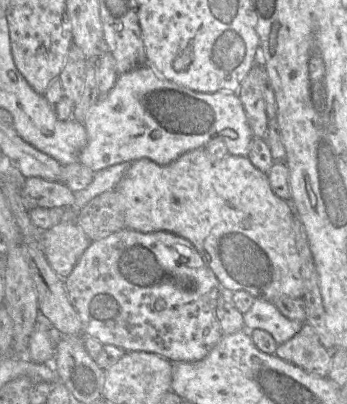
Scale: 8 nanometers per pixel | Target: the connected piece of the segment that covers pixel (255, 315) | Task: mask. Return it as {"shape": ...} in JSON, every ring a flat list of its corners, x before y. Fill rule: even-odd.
{"shape":[[254,299,243,319,245,330,265,330,278,345,290,340,302,328,302,322,286,318,271,301,265,299]]}

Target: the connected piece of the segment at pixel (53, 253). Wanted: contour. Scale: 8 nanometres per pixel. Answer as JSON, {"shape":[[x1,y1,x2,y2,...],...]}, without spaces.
{"shape":[[75,221,59,222,43,231,41,246,51,268,65,279,91,242]]}

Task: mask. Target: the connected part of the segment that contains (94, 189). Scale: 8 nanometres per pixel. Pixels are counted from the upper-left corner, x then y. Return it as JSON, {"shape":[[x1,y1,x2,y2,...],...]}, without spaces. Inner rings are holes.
{"shape":[[122,162,96,172,93,181,85,189,74,193,74,202,71,208,79,211,99,194,114,189,123,179,129,166,130,163]]}

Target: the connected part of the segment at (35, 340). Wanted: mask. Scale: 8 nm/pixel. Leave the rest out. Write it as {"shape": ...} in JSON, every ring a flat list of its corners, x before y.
{"shape":[[38,314,35,328,29,338,27,358,39,364,53,363,55,346,60,335,63,334,52,327,46,317]]}

